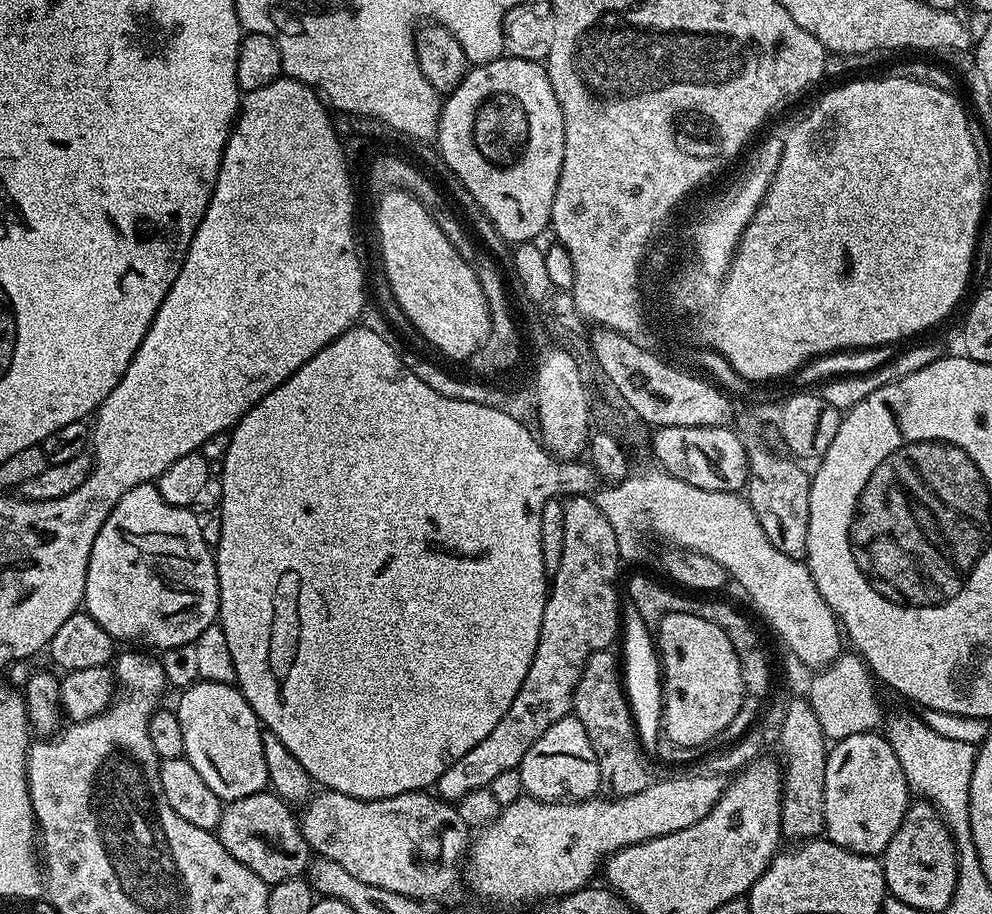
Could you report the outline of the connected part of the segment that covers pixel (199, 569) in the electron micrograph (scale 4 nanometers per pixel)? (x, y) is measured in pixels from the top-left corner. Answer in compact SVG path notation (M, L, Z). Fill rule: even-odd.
M155 483L134 486L118 498L118 506L110 510L110 518L94 538L94 550L86 570L86 590L83 611L110 634L113 641L125 640L128 646L143 646L148 650L163 650L195 644L198 634L220 615L220 583L216 573L216 557L210 544L204 541L200 520L192 508L170 506Z

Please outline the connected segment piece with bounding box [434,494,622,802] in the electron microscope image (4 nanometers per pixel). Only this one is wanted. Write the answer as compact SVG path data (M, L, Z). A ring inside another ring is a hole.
M572 494L563 501L564 513L562 514L563 526L566 530L566 538L562 538L562 562L558 566L556 572L551 573L550 587L548 590L548 601L546 602L546 610L542 614L542 630L538 634L538 650L534 650L534 662L530 662L530 670L526 670L526 678L522 682L522 690L518 690L518 698L514 698L514 702L510 702L510 710L506 710L506 714L502 714L502 722L498 722L498 726L494 726L494 730L490 730L490 734L486 734L486 738L482 738L482 742L478 742L478 746L474 746L474 750L470 750L466 754L462 754L462 758L458 758L458 762L454 762L454 766L450 766L443 772L434 785L435 795L441 800L455 802L460 800L466 794L470 794L470 790L478 790L479 788L487 788L490 782L494 782L494 778L498 778L498 774L503 774L505 770L514 770L519 768L522 758L526 758L526 750L530 750L530 746L534 746L534 742L538 742L538 738L542 738L542 734L546 734L546 730L550 730L550 726L554 726L554 722L558 722L562 718L566 718L572 712L572 699L574 698L574 690L578 686L578 678L580 670L584 663L590 659L593 652L602 652L613 647L612 643L617 643L618 637L622 632L622 592L616 589L616 579L620 576L620 564L622 565L622 557L618 550L618 538L614 538L614 530L610 526L610 522L606 522L606 514L602 514L602 510L598 510L595 499L588 494Z

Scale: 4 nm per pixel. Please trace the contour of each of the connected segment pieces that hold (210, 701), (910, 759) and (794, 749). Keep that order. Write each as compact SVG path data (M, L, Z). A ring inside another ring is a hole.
M200 680L183 689L179 696L174 711L182 726L183 757L198 770L206 786L225 802L265 791L269 782L266 758L262 754L264 732L256 711L239 688L235 684Z
M917 713L900 714L885 725L884 735L898 757L906 774L909 789L918 792L925 801L937 807L940 804L967 804L970 798L970 781L976 761L975 745L951 741L926 726Z
M789 699L786 718L781 726L779 748L784 755L784 792L780 795L780 831L783 839L800 842L805 838L819 837L824 832L824 783L829 745L822 726L818 724L818 714L814 714L807 699Z

